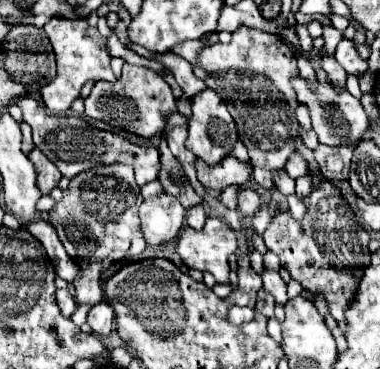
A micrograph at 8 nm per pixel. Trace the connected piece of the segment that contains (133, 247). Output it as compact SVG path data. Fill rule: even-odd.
M118 162L74 176L62 200L50 210L48 222L56 228L68 256L80 266L80 274L74 282L78 304L102 302L104 270L146 248L138 220L138 206L142 200L140 186L134 180L134 168Z

